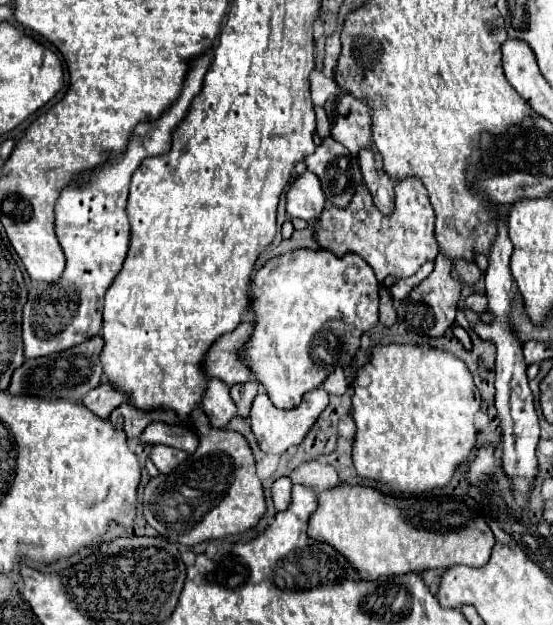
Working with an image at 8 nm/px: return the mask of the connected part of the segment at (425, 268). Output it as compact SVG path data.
M426 261L426 265L422 265L422 269L420 269L418 273L411 277L406 277L406 279L402 279L402 281L396 281L396 283L390 287L394 299L396 299L396 301L404 299L404 297L412 291L414 285L418 285L422 279L426 279L426 275L428 275L432 269L434 269L434 261Z

